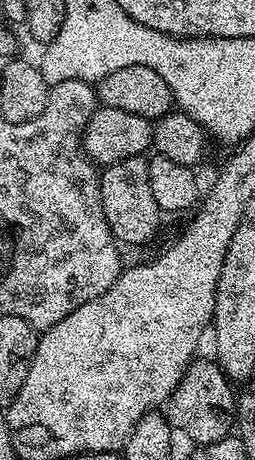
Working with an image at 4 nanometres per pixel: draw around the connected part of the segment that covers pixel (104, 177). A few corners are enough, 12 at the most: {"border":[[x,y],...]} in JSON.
{"border":[[131,157],[100,173],[106,223],[117,242],[144,245],[162,214],[148,161]]}

